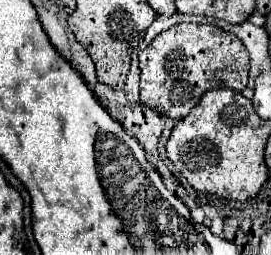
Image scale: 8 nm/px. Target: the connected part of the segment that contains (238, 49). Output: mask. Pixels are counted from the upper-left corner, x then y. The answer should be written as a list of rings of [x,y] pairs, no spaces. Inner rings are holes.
[[[182,23],[174,25],[140,51],[140,99],[160,115],[182,119],[210,89],[228,87],[242,91],[248,83],[248,55],[242,41],[216,25]],[[156,101],[156,103],[154,103]]]

